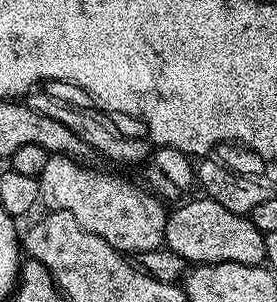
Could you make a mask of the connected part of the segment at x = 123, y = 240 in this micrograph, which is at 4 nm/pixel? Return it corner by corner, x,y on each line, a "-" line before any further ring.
51,154
48,164
44,164
44,172
38,178
38,187
42,193
41,201
47,202
50,210
63,210
72,216
88,232
108,240
112,248
122,251
127,256
137,256
149,250
161,247
166,241
166,215
168,213
163,199
150,193
145,185
137,181
129,182
126,178
117,178
114,174
105,174
102,170
93,170
77,158
68,154

